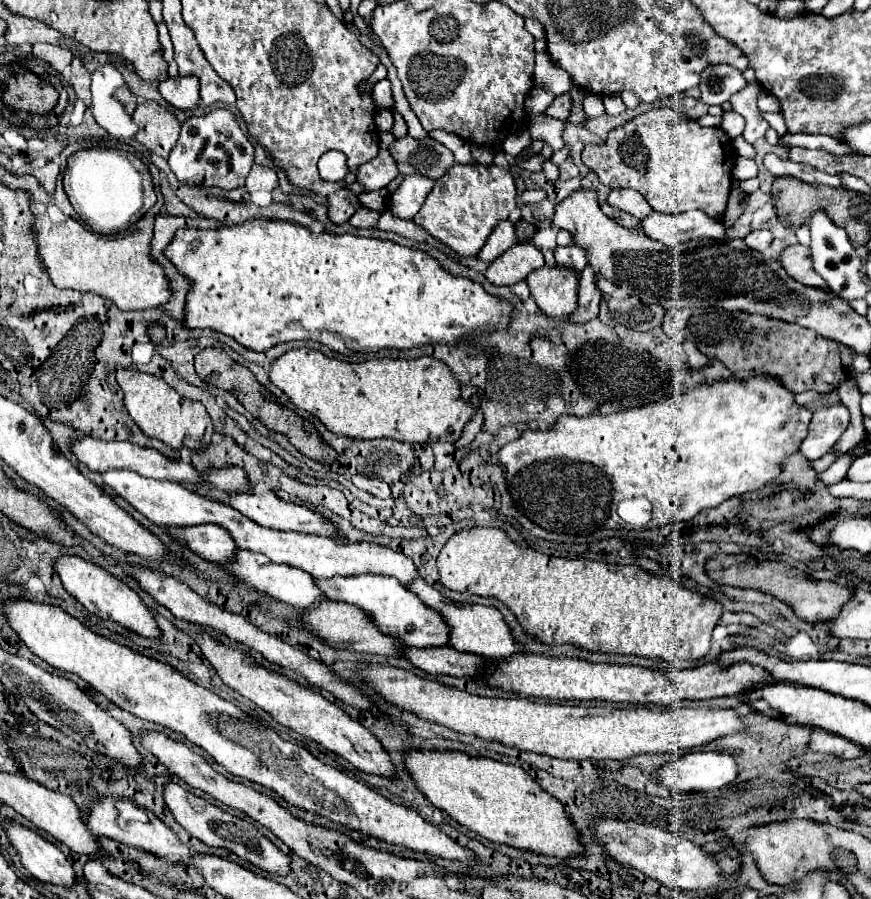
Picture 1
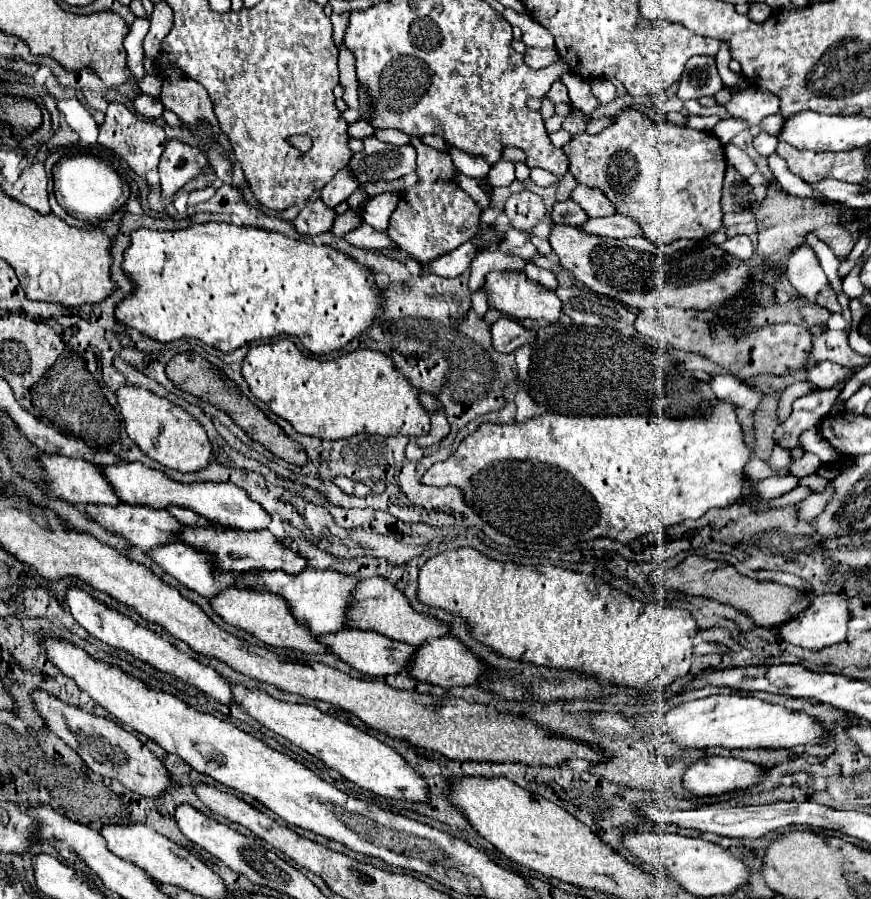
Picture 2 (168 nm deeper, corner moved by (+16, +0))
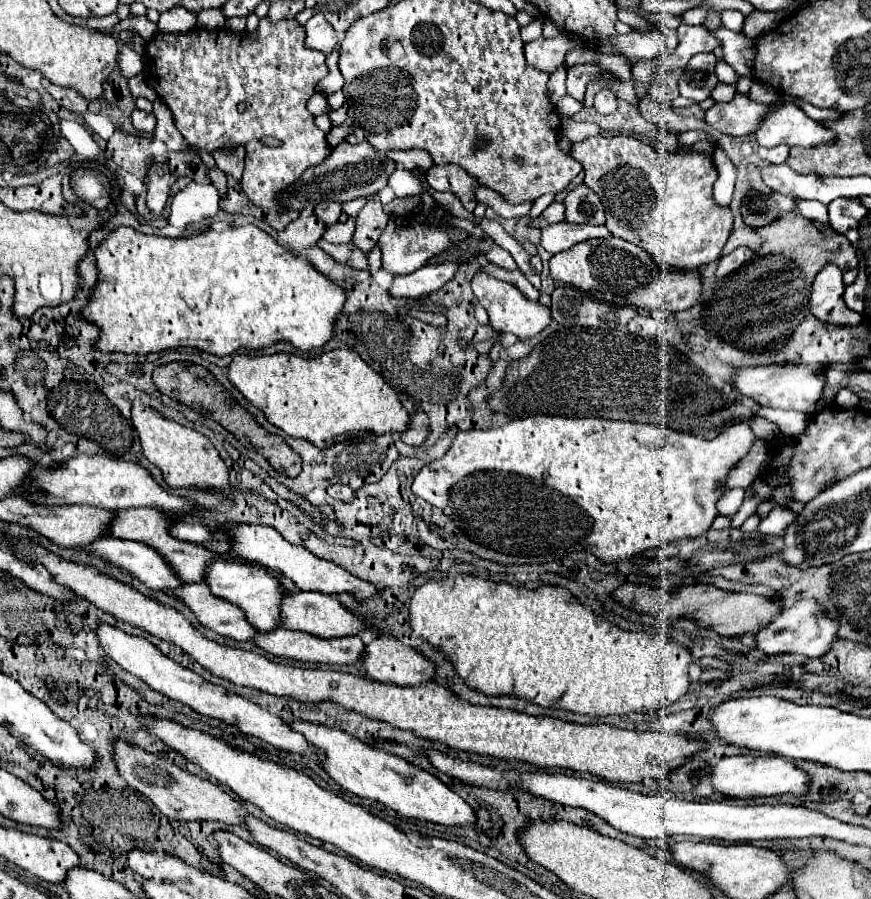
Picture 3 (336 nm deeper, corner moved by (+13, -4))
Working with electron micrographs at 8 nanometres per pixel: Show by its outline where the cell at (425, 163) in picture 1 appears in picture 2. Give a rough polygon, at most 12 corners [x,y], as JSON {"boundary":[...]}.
{"boundary":[[374,135],[348,165],[360,183],[416,171],[416,149]]}

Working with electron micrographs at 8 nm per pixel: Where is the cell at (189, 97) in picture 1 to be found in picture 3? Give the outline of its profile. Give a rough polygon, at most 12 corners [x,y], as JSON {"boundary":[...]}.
{"boundary":[[135,109],[131,123],[137,131],[153,133],[157,125],[153,113]]}

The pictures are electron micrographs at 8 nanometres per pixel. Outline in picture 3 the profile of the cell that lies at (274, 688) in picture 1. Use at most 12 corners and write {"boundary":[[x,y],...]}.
{"boundary":[[291,721],[343,789],[401,817],[473,827],[435,775],[345,731]]}

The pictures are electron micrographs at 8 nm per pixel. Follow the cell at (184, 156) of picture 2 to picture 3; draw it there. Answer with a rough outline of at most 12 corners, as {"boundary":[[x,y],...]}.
{"boundary":[[165,163],[147,171],[145,203],[163,211],[175,177]]}

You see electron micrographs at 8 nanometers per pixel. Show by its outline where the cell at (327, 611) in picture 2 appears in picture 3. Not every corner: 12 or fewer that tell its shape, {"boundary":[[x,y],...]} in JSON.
{"boundary":[[217,559],[205,583],[259,631],[279,627],[283,593],[259,565]]}

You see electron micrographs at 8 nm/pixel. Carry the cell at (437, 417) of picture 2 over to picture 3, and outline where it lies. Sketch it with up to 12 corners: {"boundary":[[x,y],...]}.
{"boundary":[[415,411],[401,439],[407,445],[421,445],[429,435],[429,421]]}

